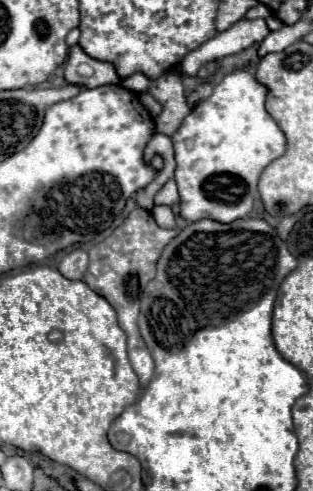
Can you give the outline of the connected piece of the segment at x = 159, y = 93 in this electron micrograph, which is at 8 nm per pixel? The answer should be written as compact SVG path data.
M175 73L161 75L157 81L153 81L147 89L163 107L163 111L155 117L155 131L163 135L173 135L181 121L191 113L191 107L187 105L185 89L181 83L181 77Z

